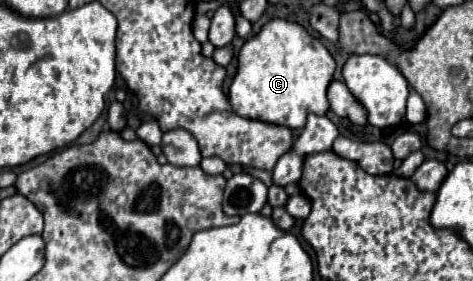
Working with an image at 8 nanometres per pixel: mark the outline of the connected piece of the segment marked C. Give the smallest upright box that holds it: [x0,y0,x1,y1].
[228,19,336,131]

